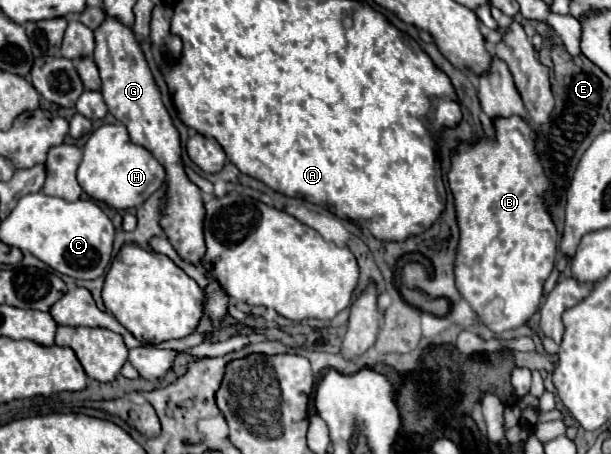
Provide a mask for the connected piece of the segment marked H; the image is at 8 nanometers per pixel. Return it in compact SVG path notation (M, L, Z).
M104 124L88 138L84 146L84 158L78 166L80 188L98 202L106 202L116 210L128 210L144 204L156 190L164 186L166 172L160 162L142 146L136 146L128 138L124 124Z

